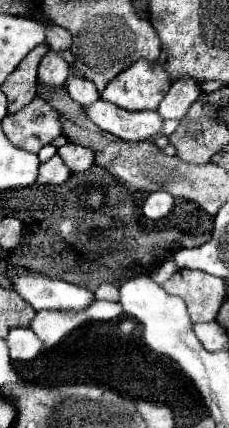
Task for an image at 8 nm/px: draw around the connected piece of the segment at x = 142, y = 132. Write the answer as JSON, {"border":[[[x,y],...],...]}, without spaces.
{"border":[[[102,100],[88,106],[86,114],[102,130],[130,142],[152,140],[162,134],[162,126],[164,126],[164,120],[160,118],[158,112],[150,112],[150,110],[130,112]]]}

